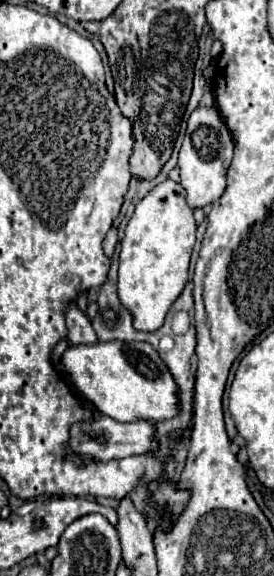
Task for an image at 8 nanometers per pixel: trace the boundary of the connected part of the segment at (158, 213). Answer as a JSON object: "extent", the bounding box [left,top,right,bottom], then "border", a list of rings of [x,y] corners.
{"extent":[119,180,195,332],"border":[[[173,180],[155,186],[135,208],[119,254],[119,300],[131,312],[137,332],[155,332],[187,284],[189,258],[195,246],[193,208],[185,202],[185,190]]]}

